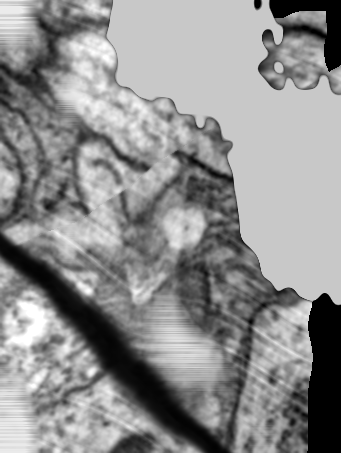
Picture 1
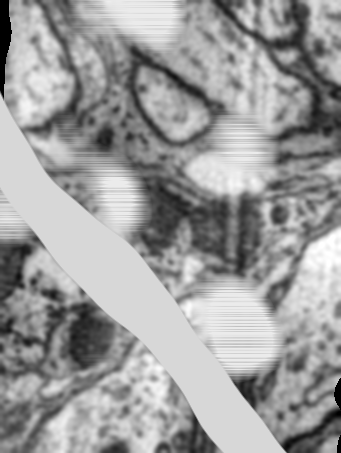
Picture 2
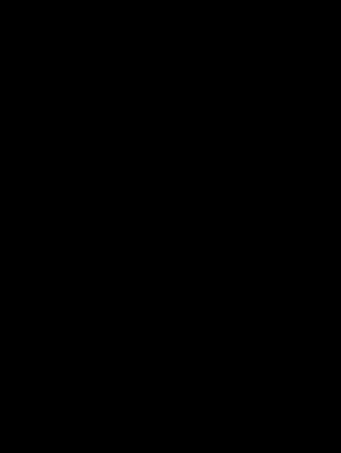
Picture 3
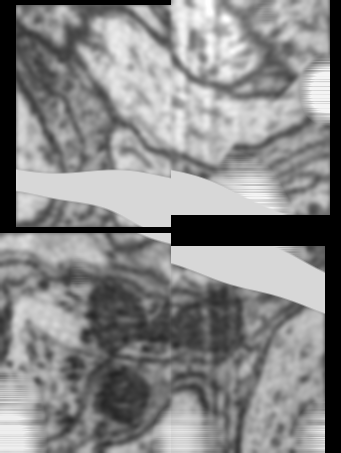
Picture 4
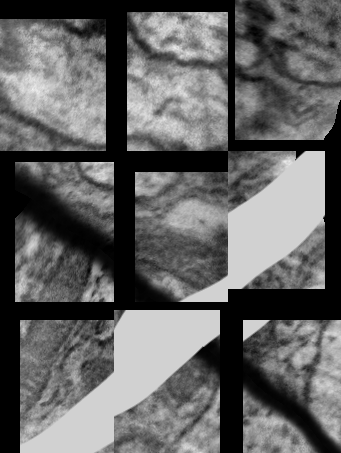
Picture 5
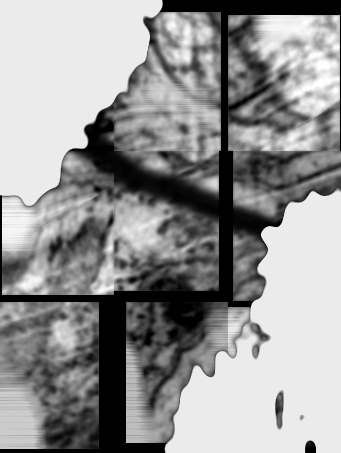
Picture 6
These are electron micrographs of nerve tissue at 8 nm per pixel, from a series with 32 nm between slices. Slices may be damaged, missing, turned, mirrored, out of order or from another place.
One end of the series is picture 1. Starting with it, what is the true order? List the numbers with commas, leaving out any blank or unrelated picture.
1, 4, 6, 2, 5

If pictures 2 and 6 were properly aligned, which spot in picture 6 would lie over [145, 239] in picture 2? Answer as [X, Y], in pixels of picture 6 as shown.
[184, 223]

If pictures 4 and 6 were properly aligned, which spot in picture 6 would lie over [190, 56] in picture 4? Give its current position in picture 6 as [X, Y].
[192, 76]

